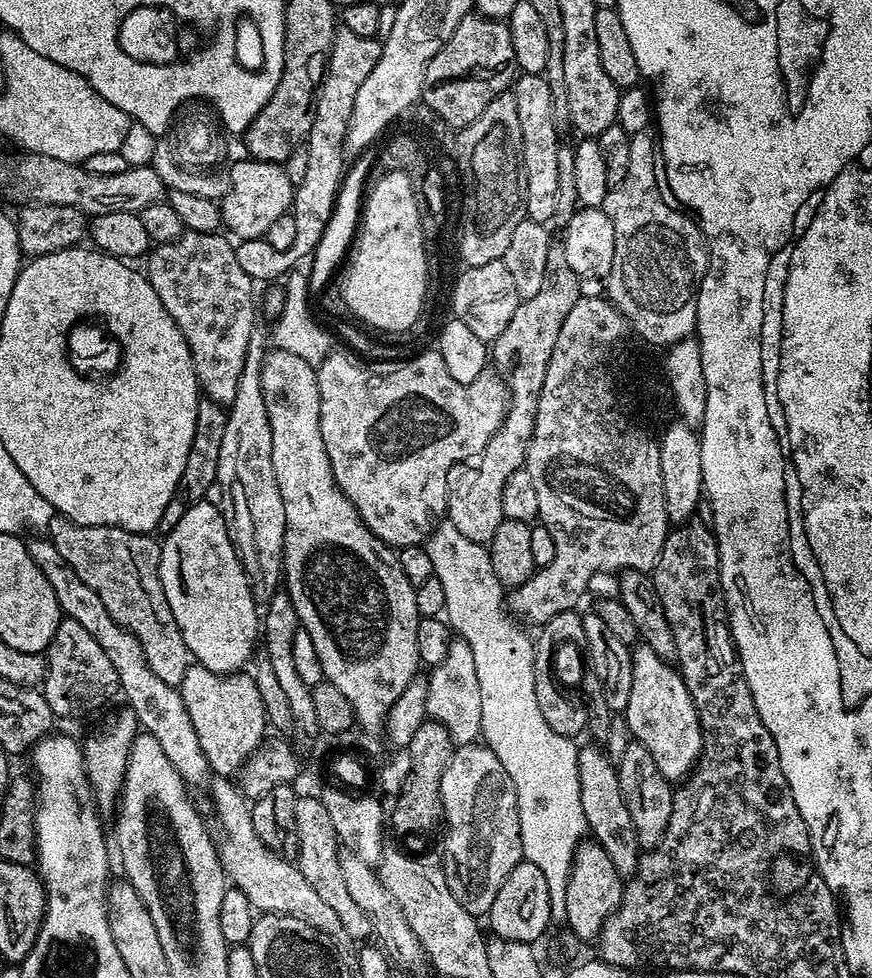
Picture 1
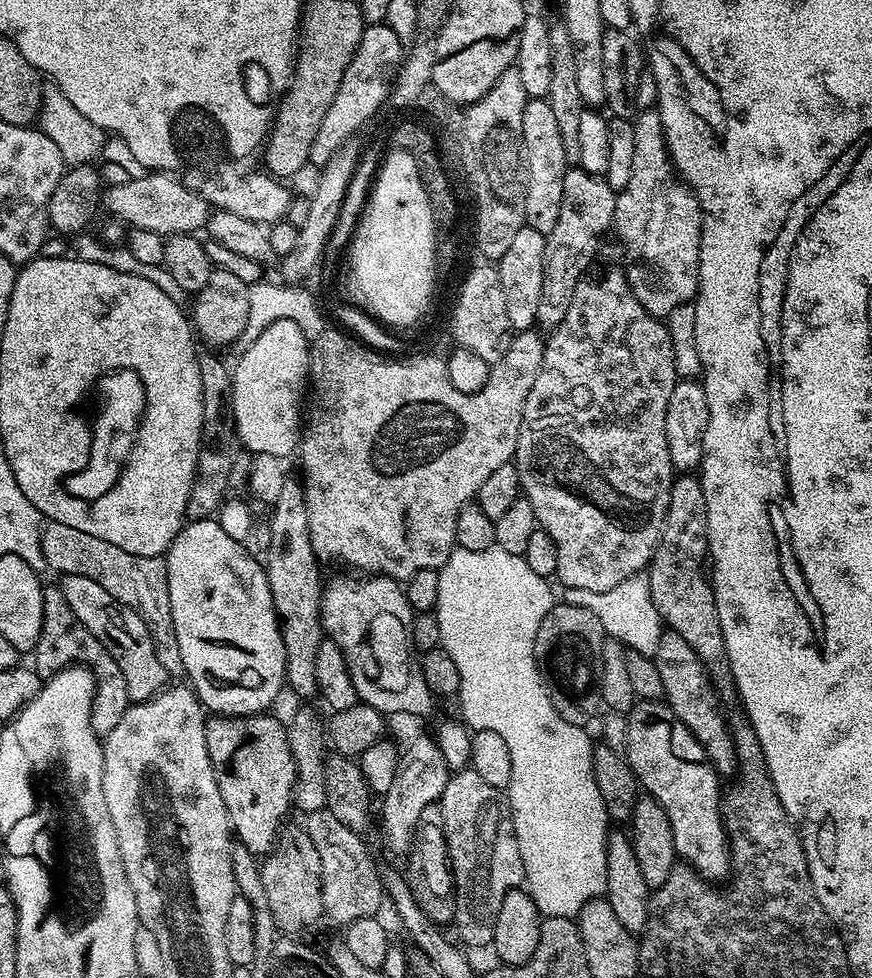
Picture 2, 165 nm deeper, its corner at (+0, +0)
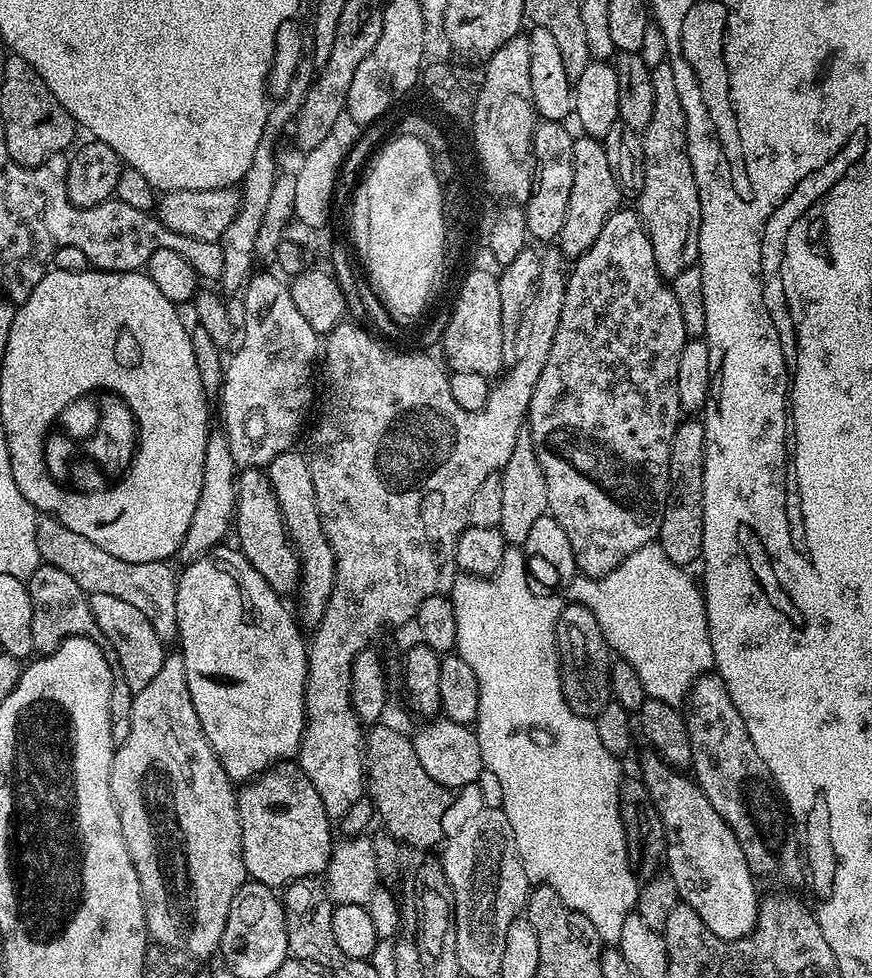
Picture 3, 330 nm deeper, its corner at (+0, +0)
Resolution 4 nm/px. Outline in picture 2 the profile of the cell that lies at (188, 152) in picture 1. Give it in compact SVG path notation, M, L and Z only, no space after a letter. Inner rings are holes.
M181 115L179 119L175 121L174 124L174 132L175 135L178 137L178 156L179 159L182 161L182 168L184 164L184 173L182 173L182 179L186 187L190 190L194 190L194 194L198 194L200 197L206 201L206 203L211 206L213 209L216 210L230 210L230 214L242 214L242 218L246 218L247 220L253 220L254 222L258 222L259 224L265 226L271 226L276 223L278 220L285 219L287 214L288 207L290 206L292 200L294 199L293 193L288 193L288 188L286 185L287 183L281 182L277 177L269 174L267 171L259 170L260 172L243 172L242 169L239 168L236 163L233 162L231 159L224 160L224 156L226 157L226 148L225 145L222 143L222 132L219 127L211 119L205 118L203 115L200 116L184 116Z

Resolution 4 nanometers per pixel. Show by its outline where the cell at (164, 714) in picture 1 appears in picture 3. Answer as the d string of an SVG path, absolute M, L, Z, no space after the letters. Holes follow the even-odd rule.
M114 594L89 595L90 614L94 614L94 622L98 622L98 630L110 638L114 650L118 650L118 659L122 661L122 674L126 674L126 682L130 690L135 694L141 692L156 675L158 670L162 670L162 662L166 655L166 646L154 634L154 626L150 626L150 618L142 614L142 610L137 610L135 606L130 606L123 598L114 598Z

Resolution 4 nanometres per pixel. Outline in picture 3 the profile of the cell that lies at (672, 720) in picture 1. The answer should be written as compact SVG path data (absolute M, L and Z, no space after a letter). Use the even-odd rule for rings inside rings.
M655 754L647 755L640 760L638 776L646 790L650 790L650 798L654 798L662 818L667 875L674 878L681 901L706 922L710 931L723 940L741 940L754 930L760 900L756 896L757 881L746 862L746 854L742 854L742 846L738 846L738 838L734 838L734 830L710 806L691 775L673 768Z

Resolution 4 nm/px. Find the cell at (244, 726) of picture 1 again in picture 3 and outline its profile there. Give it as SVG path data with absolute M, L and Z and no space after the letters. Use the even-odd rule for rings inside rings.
M281 760L255 780L247 781L239 789L236 809L242 834L242 858L255 883L280 890L296 880L327 873L334 847L334 824L328 819L322 798L318 798L318 790L314 790L314 782L306 778L299 763Z

